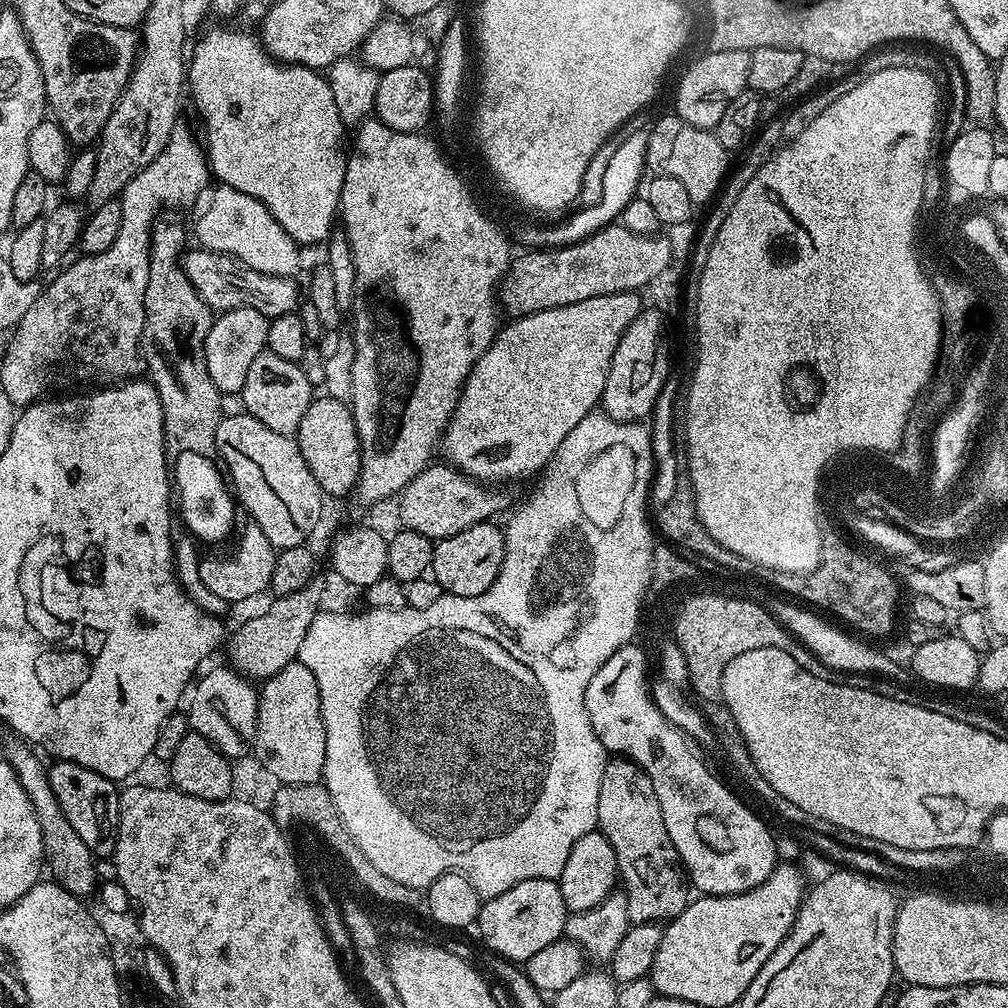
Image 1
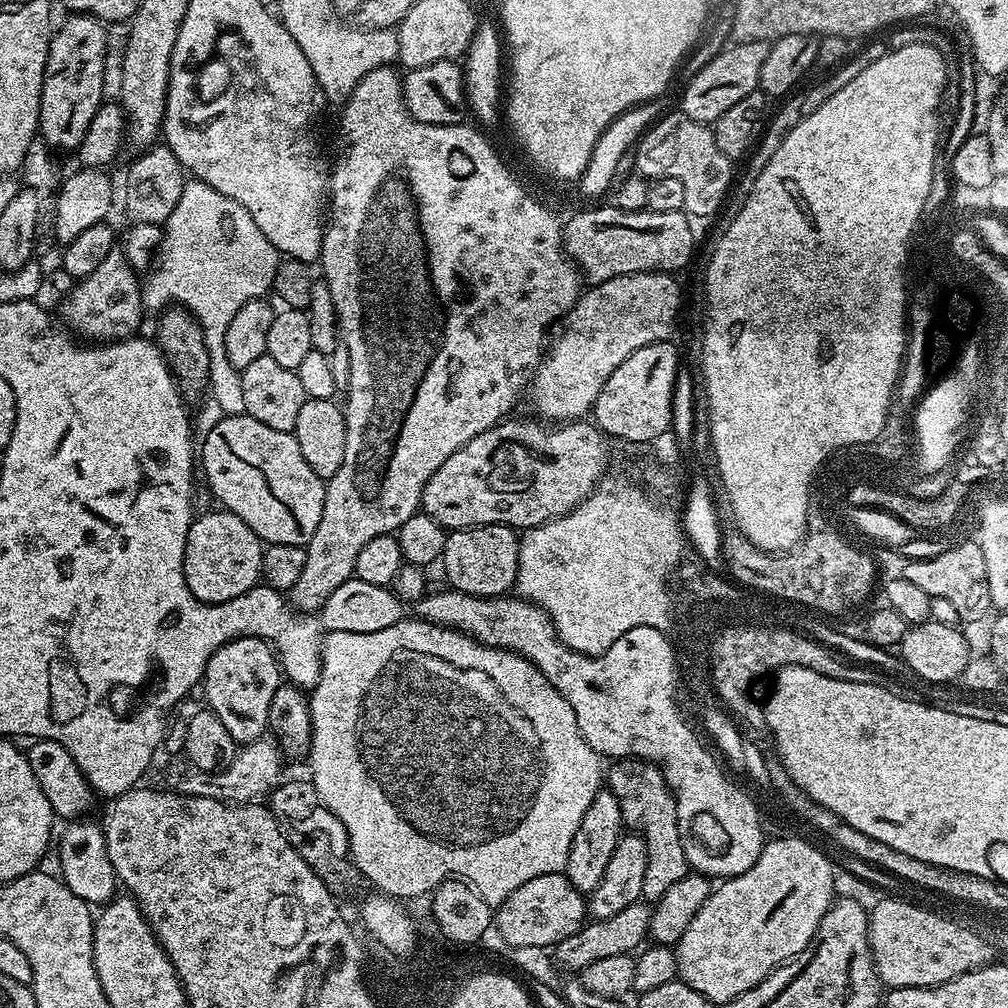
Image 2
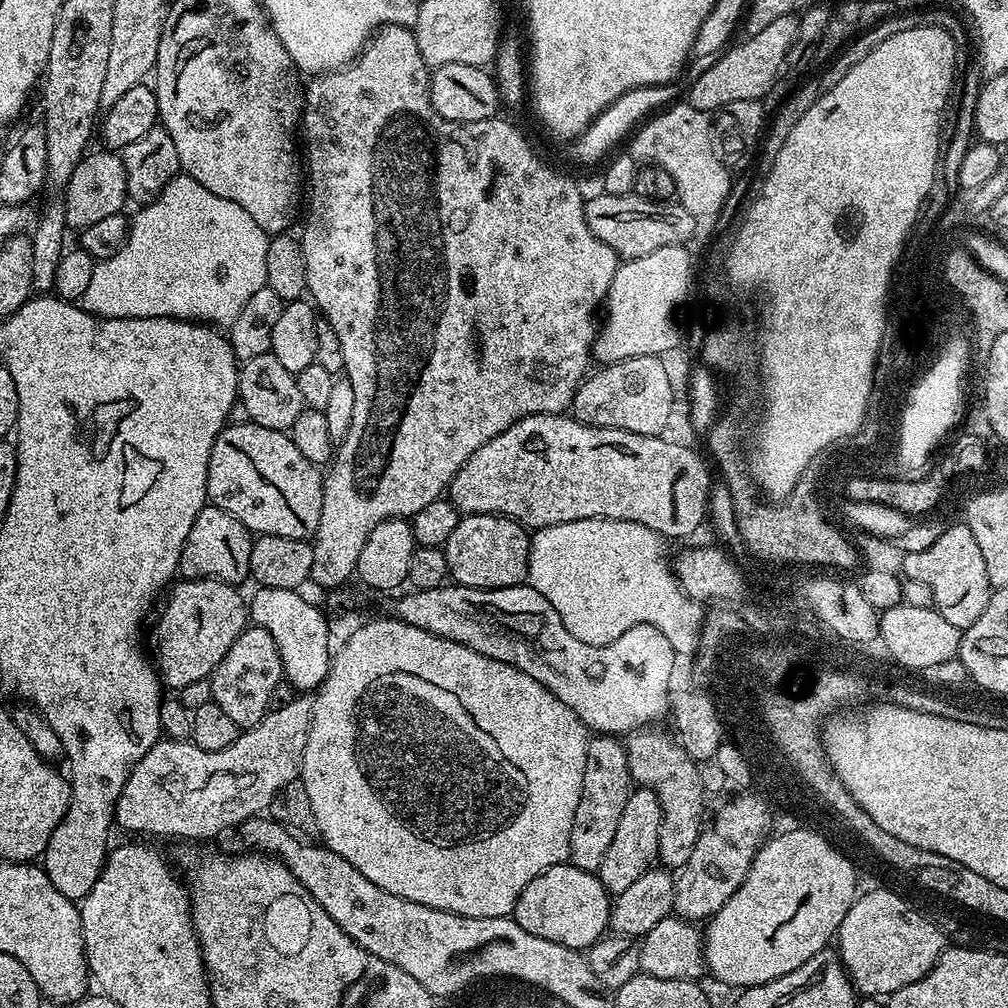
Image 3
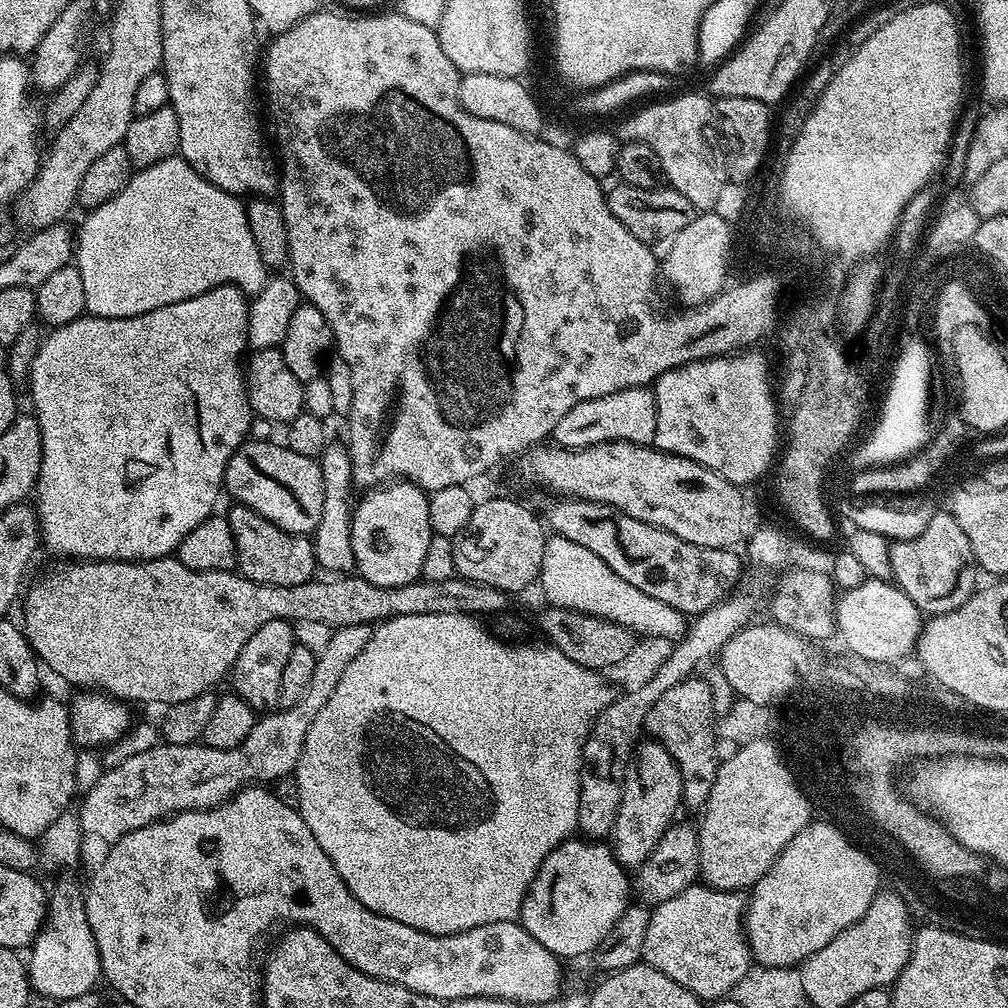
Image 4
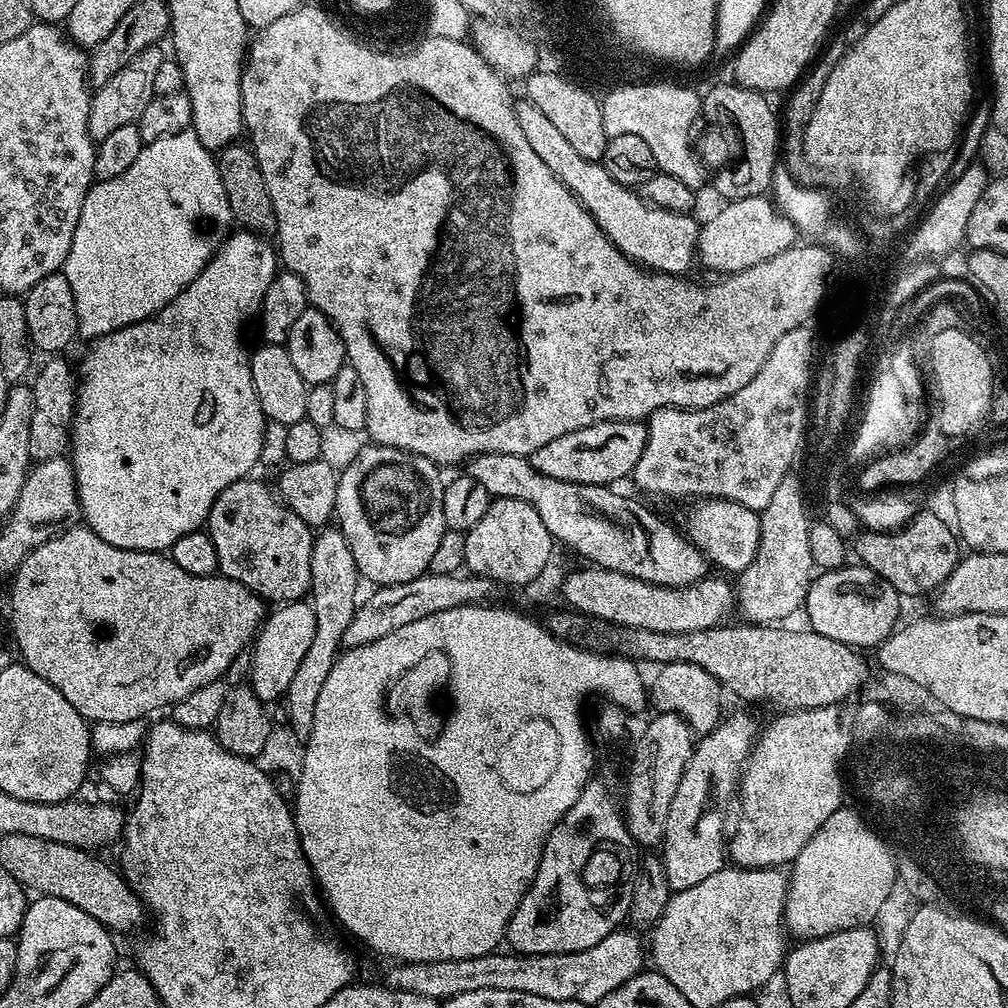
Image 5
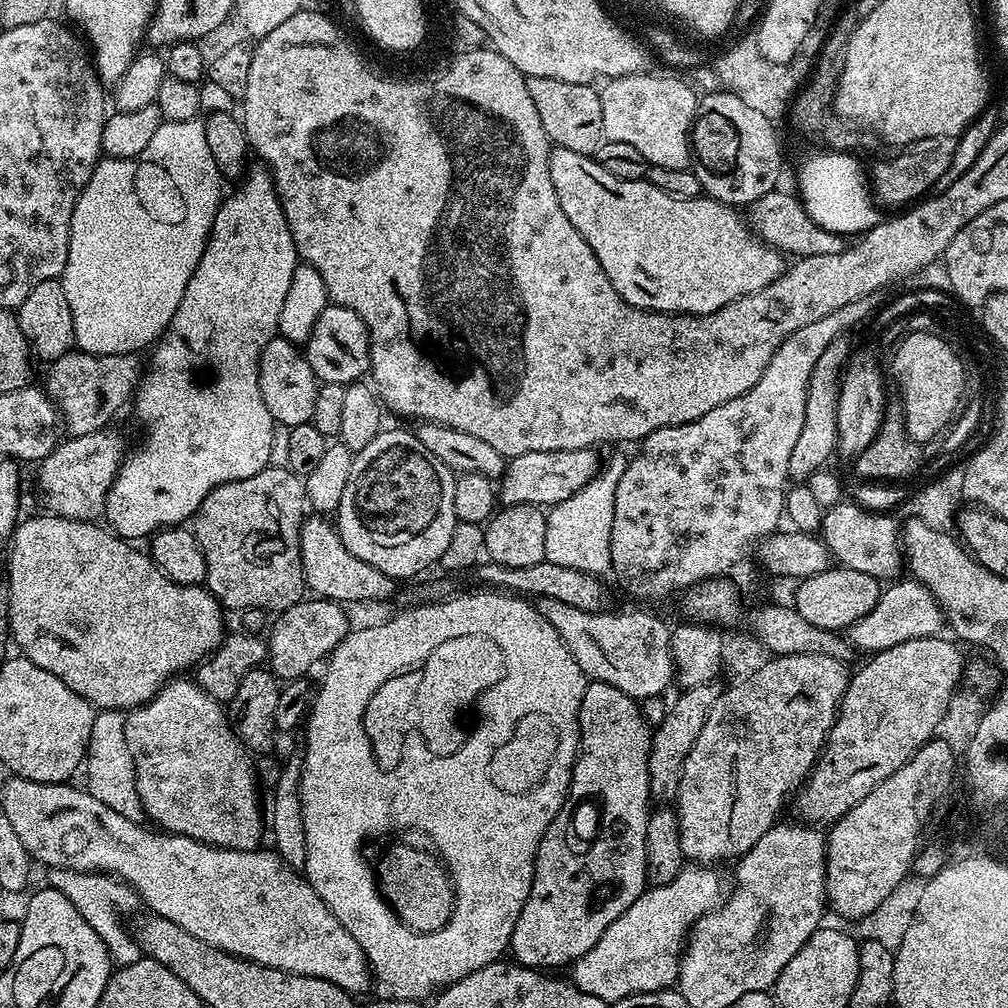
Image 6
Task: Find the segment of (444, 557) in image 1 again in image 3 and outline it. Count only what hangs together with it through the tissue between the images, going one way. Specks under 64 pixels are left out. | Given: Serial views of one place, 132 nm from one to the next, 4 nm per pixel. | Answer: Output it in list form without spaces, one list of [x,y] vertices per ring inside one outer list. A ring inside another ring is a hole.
[[[461,515],[454,534],[444,544],[449,577],[467,588],[509,588],[528,579],[529,529],[508,516]]]

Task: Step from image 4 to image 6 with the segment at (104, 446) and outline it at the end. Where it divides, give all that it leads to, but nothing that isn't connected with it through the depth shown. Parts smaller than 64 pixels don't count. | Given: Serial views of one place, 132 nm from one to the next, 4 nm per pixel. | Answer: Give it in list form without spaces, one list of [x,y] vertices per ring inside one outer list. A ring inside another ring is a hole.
[[[249,167],[243,177],[240,189],[233,196],[225,195],[220,202],[220,208],[212,223],[212,232],[208,235],[208,245],[186,286],[186,294],[174,310],[174,318],[168,324],[163,336],[156,341],[151,349],[152,357],[146,360],[146,371],[140,377],[140,383],[136,386],[134,393],[134,405],[136,404],[136,416],[144,423],[144,432],[148,435],[148,441],[141,448],[136,448],[125,455],[120,472],[112,483],[108,492],[108,501],[104,507],[104,516],[110,525],[111,531],[117,536],[129,541],[140,542],[140,539],[151,537],[161,528],[175,528],[191,521],[196,515],[198,506],[220,484],[226,482],[238,482],[242,478],[254,478],[254,474],[261,472],[263,468],[269,467],[272,460],[272,435],[278,431],[270,410],[266,410],[266,402],[262,402],[262,390],[258,382],[258,366],[260,365],[260,352],[278,335],[278,314],[282,314],[282,302],[286,302],[286,293],[290,291],[290,278],[294,278],[294,270],[298,263],[294,238],[290,234],[290,226],[286,222],[286,214],[282,210],[280,196],[276,192],[276,183],[272,181],[272,173],[267,167]]]

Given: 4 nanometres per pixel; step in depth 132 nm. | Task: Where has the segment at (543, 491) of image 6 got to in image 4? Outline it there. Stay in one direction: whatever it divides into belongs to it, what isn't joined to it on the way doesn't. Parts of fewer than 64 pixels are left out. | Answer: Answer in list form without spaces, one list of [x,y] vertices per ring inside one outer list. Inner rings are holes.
[[[648,386],[627,388],[614,394],[606,394],[602,398],[590,398],[586,402],[578,402],[570,410],[566,410],[558,426],[554,426],[551,439],[561,448],[585,448],[615,440],[651,445],[657,426],[655,391]]]

